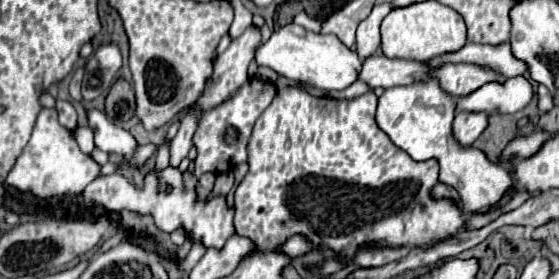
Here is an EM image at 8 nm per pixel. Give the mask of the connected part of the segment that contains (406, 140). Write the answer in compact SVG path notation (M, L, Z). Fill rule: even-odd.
M436 78L420 80L416 84L408 86L394 86L386 88L384 94L378 100L378 112L376 112L376 124L378 128L400 148L404 150L412 160L424 162L424 160L440 160L440 182L454 186L460 192L460 200L468 212L488 212L490 206L498 204L504 192L512 190L512 178L508 170L488 160L488 156L478 148L464 148L458 144L458 140L452 134L452 120L456 118L456 98L448 96Z

